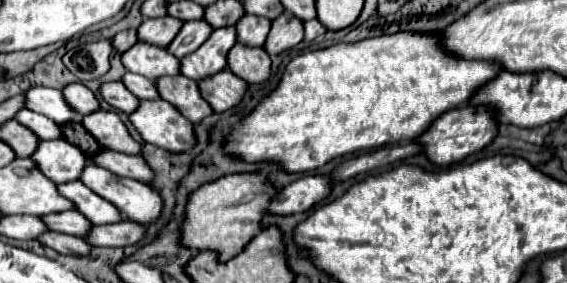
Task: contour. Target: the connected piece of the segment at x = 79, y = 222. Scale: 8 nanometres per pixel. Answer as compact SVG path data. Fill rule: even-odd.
M75 209L43 215L41 219L49 231L67 233L67 235L75 235L75 237L85 237L87 231L91 229L91 223L87 223L87 219L83 219L83 215L79 215Z

